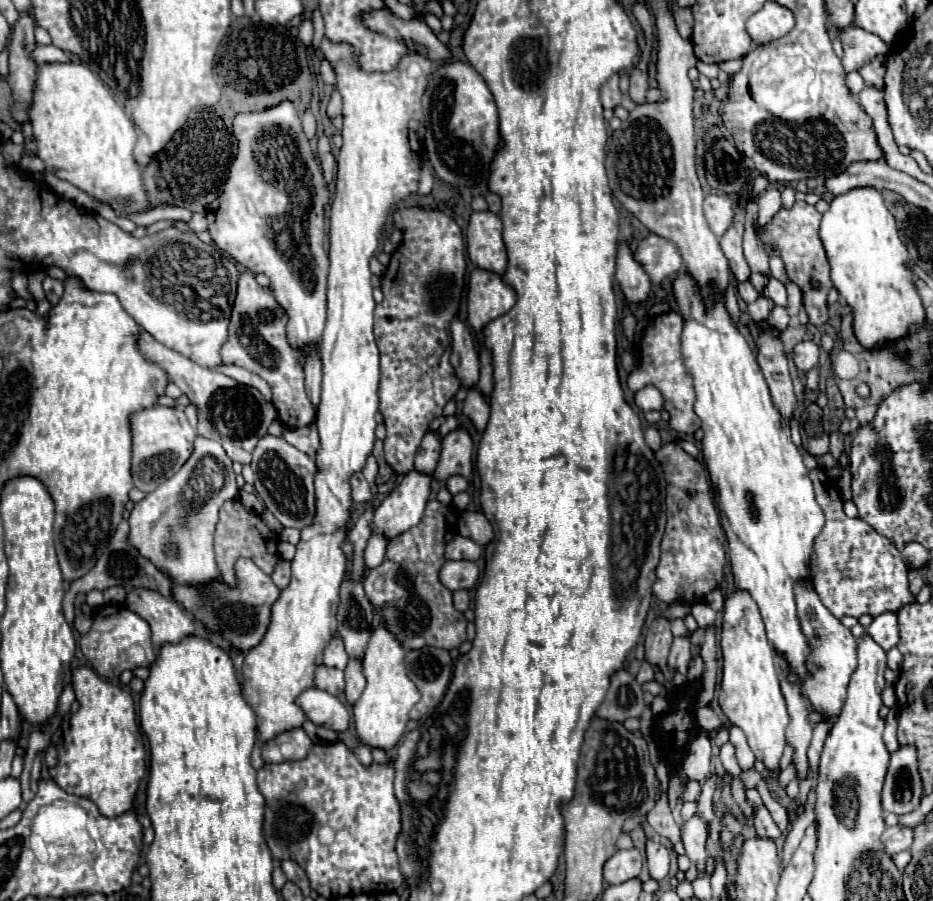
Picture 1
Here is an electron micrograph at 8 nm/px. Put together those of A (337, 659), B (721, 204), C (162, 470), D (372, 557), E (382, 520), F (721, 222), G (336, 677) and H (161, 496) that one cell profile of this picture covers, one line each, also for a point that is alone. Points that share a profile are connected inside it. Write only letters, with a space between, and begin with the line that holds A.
A
B F
C
D
E
G
H

